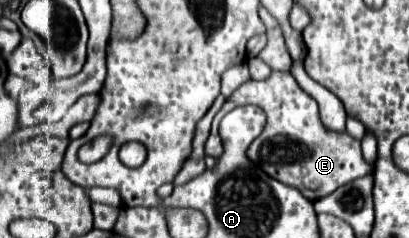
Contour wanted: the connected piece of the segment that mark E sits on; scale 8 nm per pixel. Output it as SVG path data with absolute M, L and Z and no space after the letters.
M271 74L267 80L249 80L241 88L237 88L213 118L211 134L205 142L205 154L213 158L221 156L219 122L227 112L243 104L259 106L267 114L267 126L263 134L257 136L257 142L253 142L247 150L249 158L269 176L301 190L307 200L315 202L355 178L373 174L373 164L363 160L361 142L347 132L327 130L319 118L317 102L297 84L291 74Z

